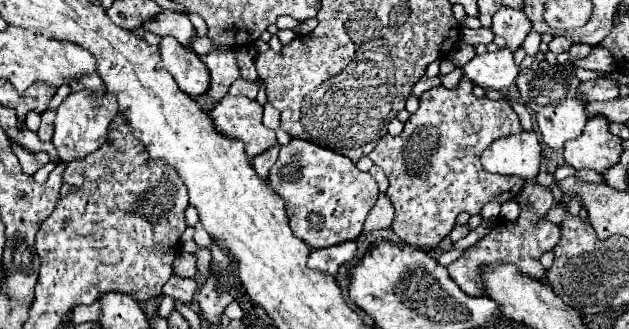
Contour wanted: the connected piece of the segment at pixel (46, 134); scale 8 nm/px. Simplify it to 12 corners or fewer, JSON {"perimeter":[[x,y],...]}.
{"perimeter":[[46,110],[41,116],[40,141],[50,141],[54,129],[56,110]]}

